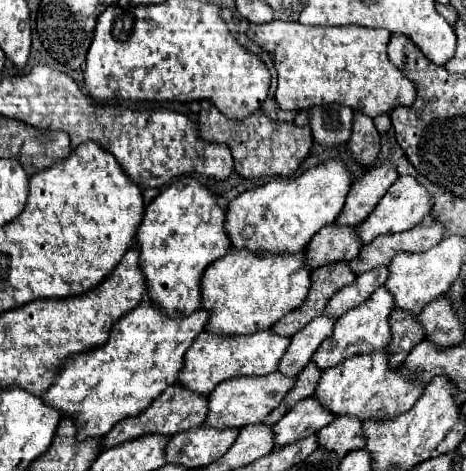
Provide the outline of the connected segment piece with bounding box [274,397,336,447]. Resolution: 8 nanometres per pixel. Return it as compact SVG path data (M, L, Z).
M314 397L302 399L300 403L296 403L296 407L292 407L274 425L274 431L276 431L274 433L276 447L294 443L296 439L302 439L304 435L310 435L314 431L320 431L324 425L328 425L330 421L334 421L334 417L336 415L332 415L332 411L328 411Z

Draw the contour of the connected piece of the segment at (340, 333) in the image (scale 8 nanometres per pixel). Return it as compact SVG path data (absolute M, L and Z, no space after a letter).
M382 285L378 287L370 299L366 299L362 305L354 307L352 311L346 311L334 325L334 333L332 337L328 337L320 347L318 351L314 353L314 361L318 367L322 369L328 369L328 367L334 367L338 363L342 363L344 359L352 357L352 355L358 355L358 353L372 353L372 351L378 351L378 349L386 349L388 343L390 343L390 313L394 309L394 295Z

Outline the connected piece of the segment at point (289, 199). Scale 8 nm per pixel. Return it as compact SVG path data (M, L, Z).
M328 159L308 171L304 171L300 177L286 177L286 179L274 179L266 185L260 185L256 189L244 191L236 199L230 201L228 213L226 213L226 233L232 241L234 249L250 249L250 251L270 251L270 253L298 253L306 249L310 239L326 225L332 225L336 217L340 215L346 195L352 187L352 175L346 169L342 159Z

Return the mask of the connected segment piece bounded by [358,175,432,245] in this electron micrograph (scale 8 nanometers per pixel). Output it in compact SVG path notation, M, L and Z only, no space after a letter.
M402 175L398 181L388 189L388 193L380 199L376 209L368 215L366 221L360 223L358 235L362 243L370 243L374 237L382 233L394 233L394 231L408 231L414 225L418 225L426 215L432 213L432 193L428 193L426 187L422 187L412 175Z

